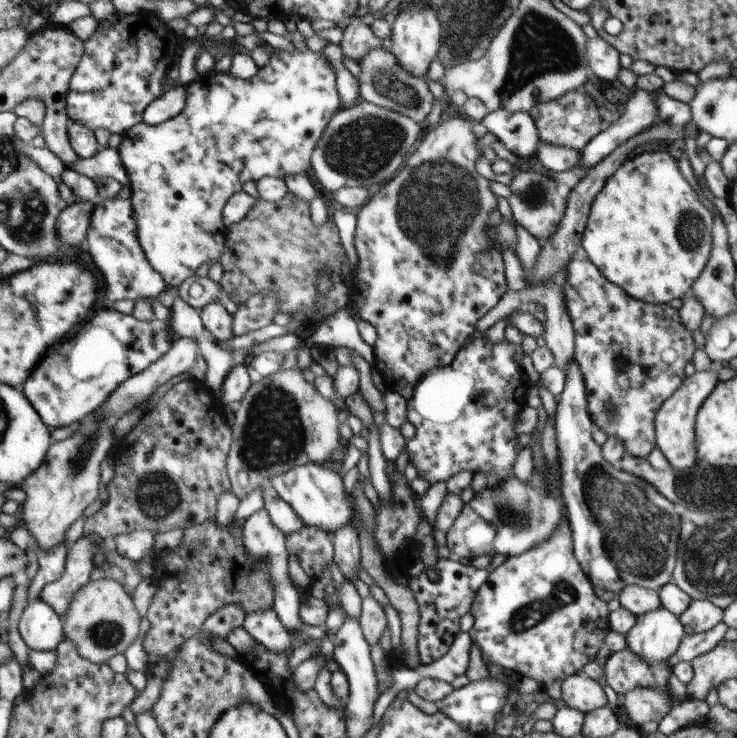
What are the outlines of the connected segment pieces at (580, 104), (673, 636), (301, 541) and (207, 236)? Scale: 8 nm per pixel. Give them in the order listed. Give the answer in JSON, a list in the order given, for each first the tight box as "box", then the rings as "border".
[{"box":[529,91,605,152],"border":[[[574,91],[567,92],[558,100],[536,104],[529,113],[536,125],[540,141],[580,152],[605,125],[600,118],[598,108],[596,102],[587,93],[579,94]]]},{"box":[625,607,685,664],"border":[[[664,607],[636,617],[634,628],[625,636],[630,652],[648,664],[658,664],[674,656],[685,630],[679,617]]]},{"box":[286,526,334,580],"border":[[[303,526],[299,531],[286,534],[288,554],[295,554],[312,580],[319,579],[334,561],[333,537],[320,528]]]},{"box":[117,49,344,288],"border":[[[276,49],[276,52],[270,55],[268,64],[259,68],[258,74],[254,78],[241,79],[233,74],[216,73],[214,70],[207,74],[198,73],[194,80],[184,85],[188,96],[186,96],[184,110],[178,116],[155,127],[143,122],[138,123],[122,135],[122,141],[117,147],[117,151],[130,180],[131,197],[129,199],[134,212],[134,220],[136,220],[136,226],[138,226],[137,234],[140,244],[147,255],[150,266],[162,276],[168,287],[179,288],[187,279],[191,278],[196,270],[199,270],[202,264],[212,265],[221,259],[220,256],[223,256],[224,248],[227,246],[222,208],[225,207],[227,200],[230,200],[233,194],[241,191],[243,184],[250,182],[250,180],[257,182],[264,176],[276,176],[276,178],[284,179],[284,176],[292,176],[292,174],[300,174],[300,172],[310,173],[310,170],[312,170],[312,152],[314,152],[320,136],[324,134],[332,116],[344,107],[338,94],[336,78],[336,72],[330,66],[328,58],[324,56],[323,50],[314,52],[310,49],[302,52],[302,50],[295,49],[294,52],[288,53]]]}]

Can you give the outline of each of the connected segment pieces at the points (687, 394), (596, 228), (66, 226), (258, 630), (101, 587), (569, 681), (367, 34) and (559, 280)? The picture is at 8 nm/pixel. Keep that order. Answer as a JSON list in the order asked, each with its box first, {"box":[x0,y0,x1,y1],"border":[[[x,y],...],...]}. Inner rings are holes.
[{"box":[655,364,720,470],"border":[[[710,364],[708,371],[696,371],[692,376],[685,376],[684,382],[676,392],[669,396],[660,407],[655,418],[655,441],[662,454],[676,470],[684,470],[699,464],[696,450],[695,418],[700,406],[712,394],[719,383],[718,370],[720,366]]]},{"box":[581,152,713,304],"border":[[[642,152],[634,158],[628,157],[610,178],[606,181],[604,188],[600,190],[598,196],[592,202],[591,211],[588,217],[588,222],[586,223],[581,245],[586,250],[587,258],[600,269],[602,276],[616,284],[618,288],[622,288],[624,292],[628,293],[633,299],[645,302],[646,304],[668,304],[676,298],[686,297],[691,293],[692,285],[698,280],[700,274],[704,268],[706,268],[706,263],[710,258],[710,253],[712,252],[712,229],[713,229],[713,215],[710,210],[700,202],[698,194],[694,191],[694,188],[688,184],[688,180],[682,176],[682,172],[678,169],[678,161],[675,160],[668,152]]]},{"box":[57,201,96,246],"border":[[[80,201],[69,204],[59,216],[57,227],[60,240],[64,244],[78,246],[82,244],[91,228],[91,219],[95,214],[96,204]]]},{"box":[242,608,294,652],"border":[[[273,608],[246,613],[242,626],[270,652],[286,652],[294,641]]]},{"box":[62,577,140,664],"border":[[[107,577],[91,579],[80,588],[62,621],[64,638],[76,644],[80,656],[98,664],[107,663],[116,654],[124,654],[140,632],[140,614],[136,612],[132,598],[128,598],[122,584]]]},{"box":[561,672,607,714],"border":[[[578,672],[564,679],[561,686],[561,699],[574,710],[586,714],[607,705],[604,689],[596,680],[592,680],[584,672]]]},{"box":[339,10,385,63],"border":[[[359,10],[352,16],[352,20],[344,28],[343,38],[339,42],[344,58],[350,58],[357,63],[360,63],[374,48],[385,45],[385,42],[374,34],[372,27],[360,20],[362,12]]]},{"box":[476,268,575,371],"border":[[[564,268],[564,270],[556,272],[544,284],[536,284],[536,286],[528,285],[525,289],[506,292],[502,295],[500,302],[490,312],[487,312],[486,316],[482,316],[478,320],[478,324],[476,324],[477,334],[484,334],[494,323],[504,320],[507,316],[518,310],[520,306],[524,306],[525,303],[530,301],[539,302],[544,306],[546,315],[545,329],[542,336],[545,346],[551,350],[554,356],[554,365],[566,371],[570,360],[573,360],[575,355],[574,328],[572,328],[572,320],[570,320],[566,302],[564,302],[564,284],[566,284],[566,280],[568,278],[566,277],[566,268]]]}]

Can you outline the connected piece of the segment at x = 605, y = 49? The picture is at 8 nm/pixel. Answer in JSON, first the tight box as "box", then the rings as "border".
{"box":[586,38,621,82],"border":[[[590,38],[586,44],[586,56],[591,72],[605,82],[618,80],[621,70],[620,54],[608,44],[607,38]]]}

